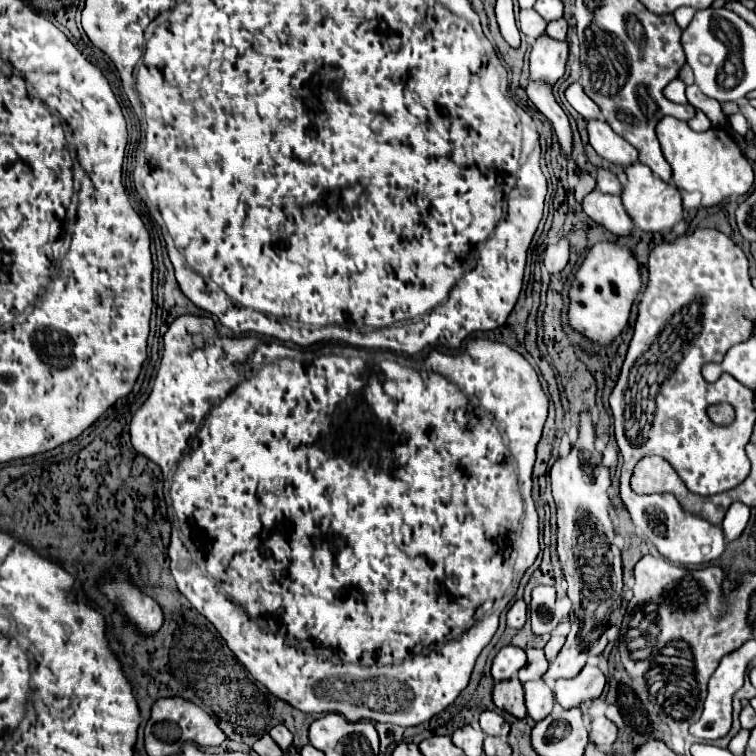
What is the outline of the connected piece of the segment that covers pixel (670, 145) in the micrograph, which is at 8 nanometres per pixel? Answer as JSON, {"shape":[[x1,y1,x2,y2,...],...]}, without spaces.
{"shape":[[663,117,657,123,657,137,667,163,673,169,673,181,683,191,699,191,703,195,701,205,711,207,731,195,745,195,753,185,753,169,741,155,737,143,723,129,709,129,695,133,685,121,675,117]]}

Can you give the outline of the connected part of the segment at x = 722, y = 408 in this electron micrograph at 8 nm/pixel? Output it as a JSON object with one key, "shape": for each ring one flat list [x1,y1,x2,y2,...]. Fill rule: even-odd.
{"shape":[[727,403,710,406,707,409,710,419,717,425,729,425,735,419,733,407]]}

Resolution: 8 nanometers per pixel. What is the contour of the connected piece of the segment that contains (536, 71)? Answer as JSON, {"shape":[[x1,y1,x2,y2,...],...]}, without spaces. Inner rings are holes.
{"shape":[[543,33,531,51,531,79,545,79,549,85,555,85,555,81,565,73,567,53,567,41]]}

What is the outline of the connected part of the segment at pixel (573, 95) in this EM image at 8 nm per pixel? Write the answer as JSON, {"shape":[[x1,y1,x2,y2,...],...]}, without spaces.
{"shape":[[577,81,571,83,571,85,565,89,565,99,567,99,569,105,571,105,577,113,581,113,585,119,601,119,599,107,585,95,583,87,581,87]]}

